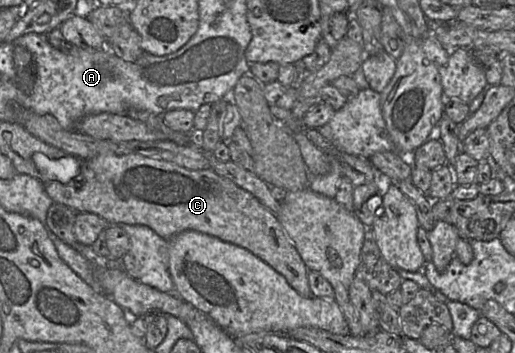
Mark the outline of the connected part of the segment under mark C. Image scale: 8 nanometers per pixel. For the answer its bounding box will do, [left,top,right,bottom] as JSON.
[43,153,314,297]

